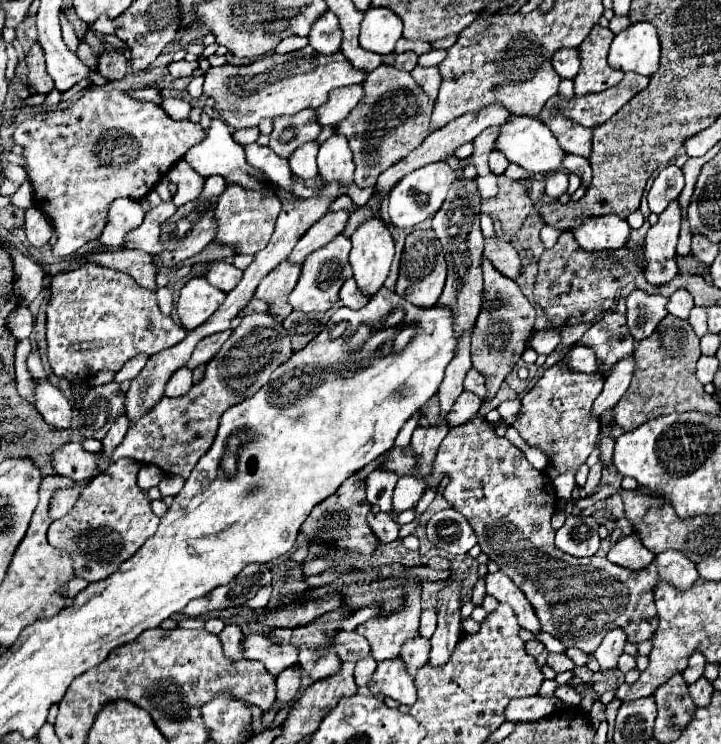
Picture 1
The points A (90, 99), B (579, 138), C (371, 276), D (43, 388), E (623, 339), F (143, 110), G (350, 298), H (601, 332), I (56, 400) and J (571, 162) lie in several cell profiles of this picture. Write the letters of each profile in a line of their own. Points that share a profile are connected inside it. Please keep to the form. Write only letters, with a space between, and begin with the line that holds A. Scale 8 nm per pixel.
A F
B
C
D I
E H
G
J

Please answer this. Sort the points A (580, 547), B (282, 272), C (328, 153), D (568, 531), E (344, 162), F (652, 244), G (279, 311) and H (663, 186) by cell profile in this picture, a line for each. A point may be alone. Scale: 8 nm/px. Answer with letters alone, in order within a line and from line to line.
A D
B G
C E
F
H

